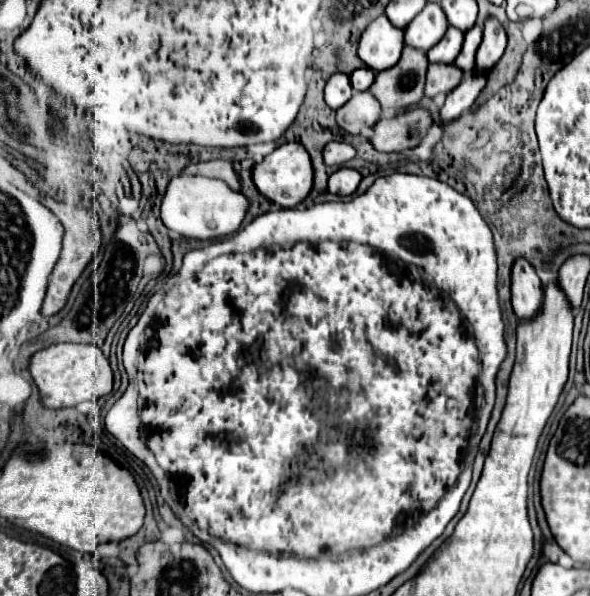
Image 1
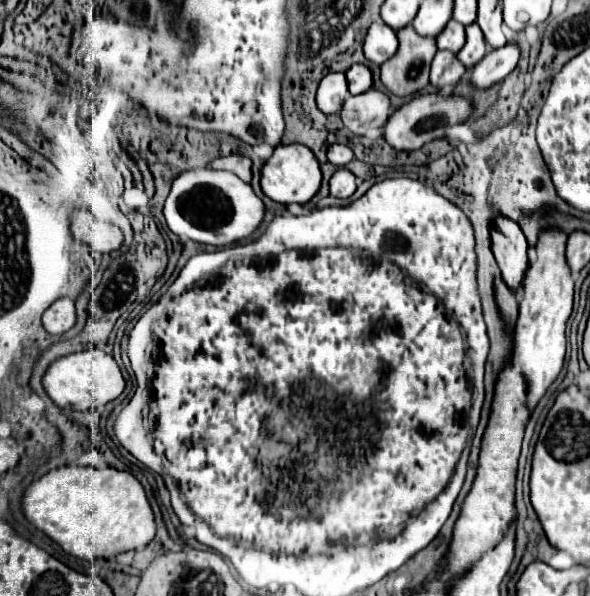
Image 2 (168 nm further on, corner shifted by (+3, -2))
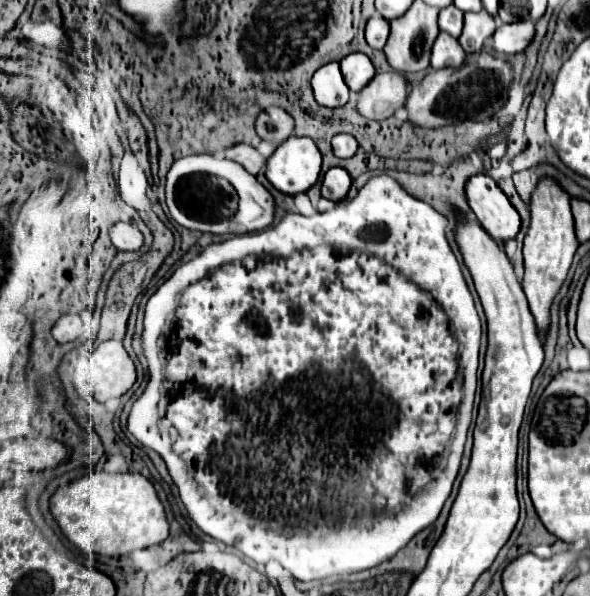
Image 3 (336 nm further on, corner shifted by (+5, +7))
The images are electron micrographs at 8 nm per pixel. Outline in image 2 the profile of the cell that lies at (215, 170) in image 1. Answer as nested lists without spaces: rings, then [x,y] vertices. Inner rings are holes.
[[[227,155],[227,157],[219,157],[211,163],[213,169],[225,169],[235,173],[239,179],[243,179],[245,183],[251,181],[251,159],[245,155]]]

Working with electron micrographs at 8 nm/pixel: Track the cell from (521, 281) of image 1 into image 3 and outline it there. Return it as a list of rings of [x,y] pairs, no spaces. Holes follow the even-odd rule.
[[[473,176],[467,182],[467,200],[479,224],[495,242],[505,244],[517,238],[521,218],[493,178]]]

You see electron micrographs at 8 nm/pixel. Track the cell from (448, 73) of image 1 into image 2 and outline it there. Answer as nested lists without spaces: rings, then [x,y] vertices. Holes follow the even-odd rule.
[[[437,51],[431,63],[431,85],[441,89],[445,85],[457,85],[465,73],[465,65],[451,51]]]

